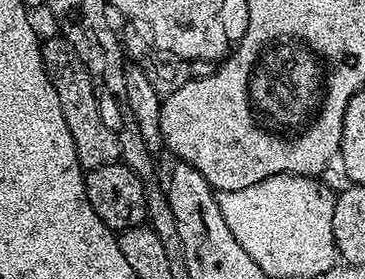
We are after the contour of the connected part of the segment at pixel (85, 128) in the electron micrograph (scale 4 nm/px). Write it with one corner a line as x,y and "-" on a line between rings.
53,34
49,40
43,41
42,58
46,66
48,81
52,83
58,94
62,114
66,114
66,126
70,126
70,134
74,138
74,150
78,154
81,168
87,170
117,163
120,160
118,138
113,125
108,125
104,121
103,114
100,113
102,104
96,98
96,87
92,85
88,68
82,66
82,58
74,54
67,40
59,34

